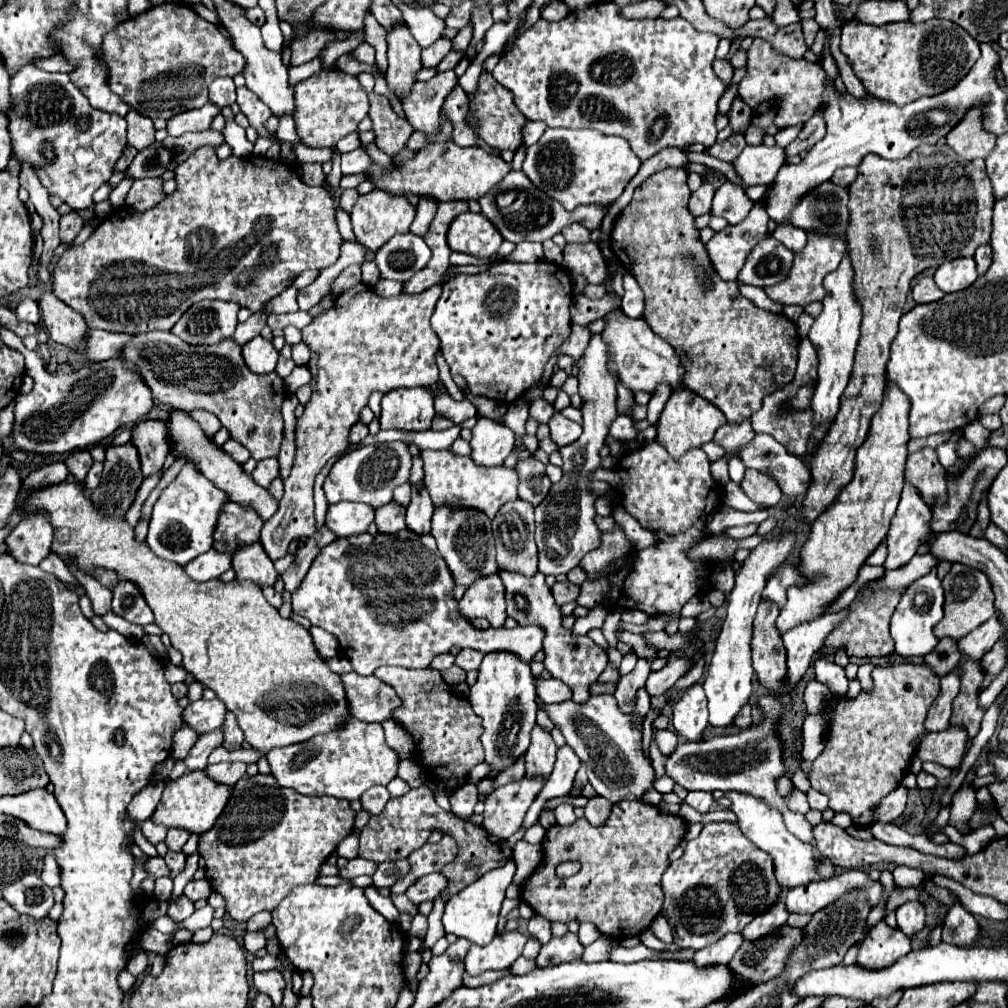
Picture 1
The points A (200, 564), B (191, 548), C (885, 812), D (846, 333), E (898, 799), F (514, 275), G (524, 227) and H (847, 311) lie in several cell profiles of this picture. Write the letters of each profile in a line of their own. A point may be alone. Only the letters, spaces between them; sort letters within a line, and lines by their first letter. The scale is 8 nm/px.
A
B
C E
D H
F
G

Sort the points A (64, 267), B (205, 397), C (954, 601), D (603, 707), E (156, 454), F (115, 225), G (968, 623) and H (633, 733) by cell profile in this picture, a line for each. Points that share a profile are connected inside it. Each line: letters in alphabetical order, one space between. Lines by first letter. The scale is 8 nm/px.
A F
B
C G
D H
E

